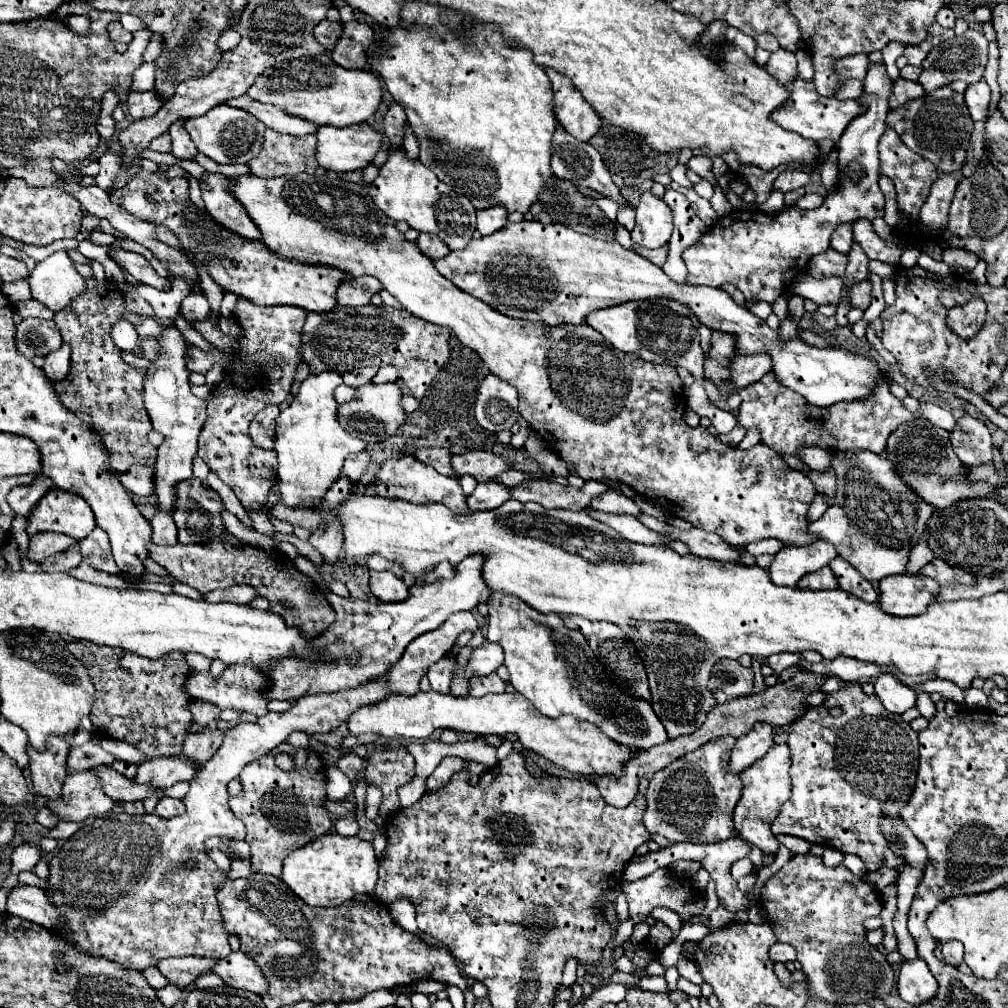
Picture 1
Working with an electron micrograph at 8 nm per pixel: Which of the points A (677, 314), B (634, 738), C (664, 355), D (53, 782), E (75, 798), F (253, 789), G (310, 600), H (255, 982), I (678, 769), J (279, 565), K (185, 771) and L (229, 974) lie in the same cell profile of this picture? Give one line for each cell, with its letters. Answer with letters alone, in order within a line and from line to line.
A C
B
D
E
F
G J
H L
I
K

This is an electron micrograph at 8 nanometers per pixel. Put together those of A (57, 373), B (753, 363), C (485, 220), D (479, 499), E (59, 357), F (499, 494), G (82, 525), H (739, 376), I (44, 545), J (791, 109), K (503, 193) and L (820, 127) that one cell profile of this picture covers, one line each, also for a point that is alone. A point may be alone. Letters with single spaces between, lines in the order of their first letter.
A E
B H
C
D F
G
I
J L
K

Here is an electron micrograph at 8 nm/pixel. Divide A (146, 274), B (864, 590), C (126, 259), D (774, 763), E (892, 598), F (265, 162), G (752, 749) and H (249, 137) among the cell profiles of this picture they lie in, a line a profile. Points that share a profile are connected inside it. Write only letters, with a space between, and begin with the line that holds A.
A C
B
D
E
F
G
H

